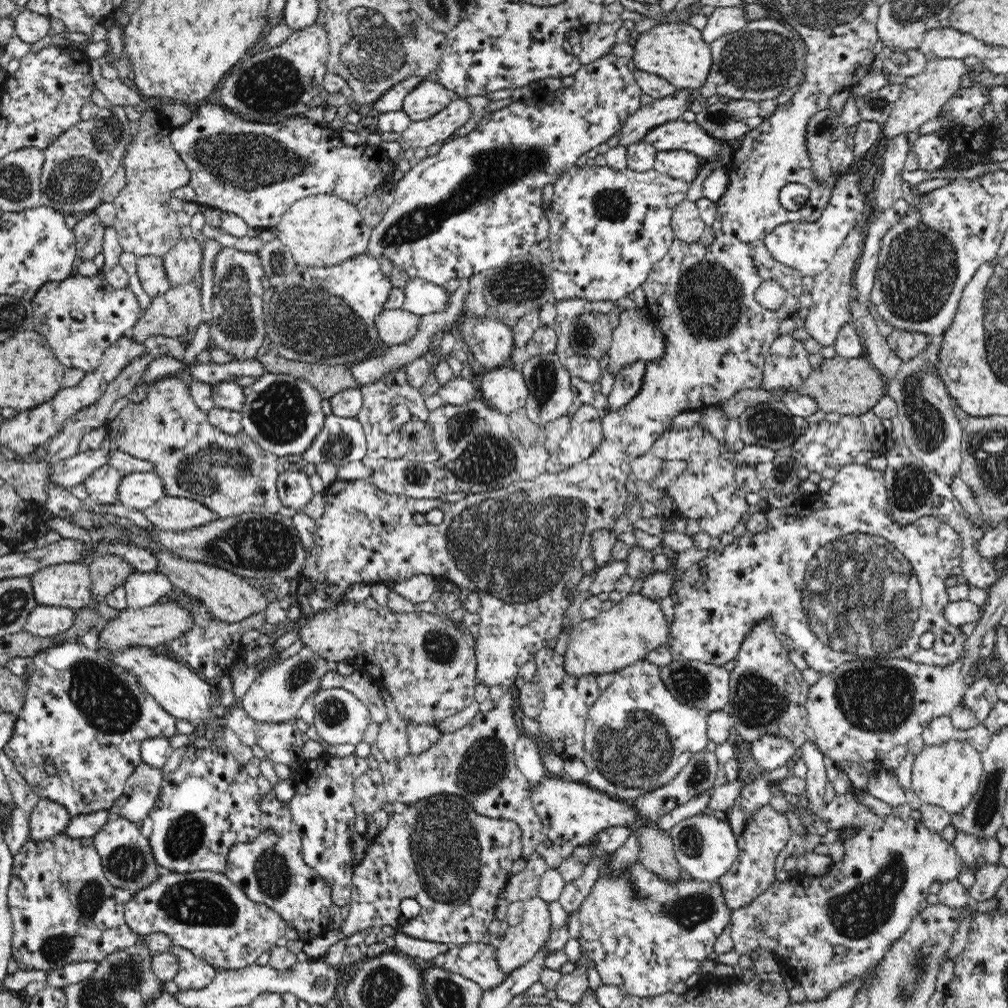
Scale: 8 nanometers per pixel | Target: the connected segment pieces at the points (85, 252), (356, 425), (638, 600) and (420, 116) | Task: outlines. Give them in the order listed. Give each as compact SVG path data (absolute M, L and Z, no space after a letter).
M89 212L73 229L73 232L78 232L78 256L83 260L92 260L98 252L102 252L105 227L100 222L98 216Z
M330 414L326 415L322 430L318 432L310 447L304 450L301 456L306 462L312 462L312 464L331 462L339 469L348 462L362 460L366 456L366 450L368 450L368 446L361 422L357 418L344 418Z
M630 592L607 611L584 619L574 630L564 655L564 669L572 677L616 673L623 667L643 660L651 650L665 647L670 640L670 625L660 607L660 600L650 600L641 593Z
M424 78L414 90L410 90L410 94L406 94L402 110L412 121L426 120L448 106L453 95L440 83Z

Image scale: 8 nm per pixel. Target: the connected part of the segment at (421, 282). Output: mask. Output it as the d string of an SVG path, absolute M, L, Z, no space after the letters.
M422 278L408 280L404 290L403 309L418 316L442 311L447 300L446 288L434 285Z

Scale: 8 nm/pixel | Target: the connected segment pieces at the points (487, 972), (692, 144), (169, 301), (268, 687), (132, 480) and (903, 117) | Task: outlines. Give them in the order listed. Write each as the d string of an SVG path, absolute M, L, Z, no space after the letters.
M450 944L436 963L444 970L476 982L484 991L498 986L506 976L496 963L496 947L493 944Z
M681 119L664 122L654 126L642 136L642 140L658 151L686 150L696 154L702 162L717 160L724 166L732 159L735 150L724 141L716 141L706 134L696 121Z
M194 279L184 286L172 287L164 295L152 297L148 308L142 310L136 324L126 334L126 337L140 344L157 336L178 339L179 336L184 336L188 332L194 333L205 317L201 306L201 281Z
M304 647L295 656L284 659L278 666L261 674L236 704L258 723L286 722L298 717L302 703L312 692L322 688L321 677L331 668L324 658Z
M155 471L126 475L118 485L119 501L133 510L144 510L165 495L162 479Z
M938 58L927 60L925 69L922 73L908 77L903 82L903 91L900 98L895 102L892 112L888 114L886 122L881 125L883 137L893 139L895 136L912 132L926 124L928 120L936 117L940 112L940 106L956 94L960 88L960 78L965 73L970 73L971 69L964 62L957 58Z

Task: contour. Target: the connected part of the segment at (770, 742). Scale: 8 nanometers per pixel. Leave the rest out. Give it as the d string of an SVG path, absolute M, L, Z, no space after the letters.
M764 734L749 745L756 762L768 773L785 766L786 762L796 754L796 746L781 734Z

